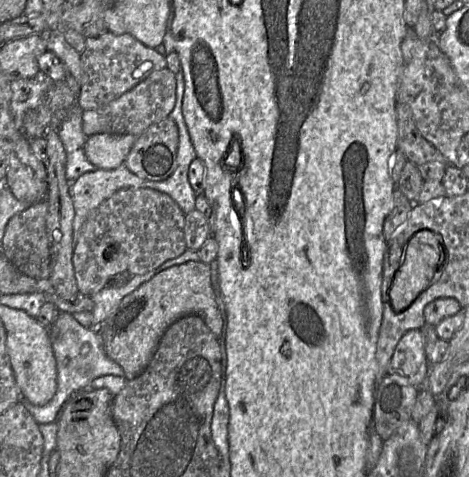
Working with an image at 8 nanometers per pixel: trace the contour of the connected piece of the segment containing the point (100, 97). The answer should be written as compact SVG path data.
M108 31L97 37L86 38L80 58L82 81L77 107L81 111L94 110L109 104L151 73L167 66L165 57L155 48L145 46L129 34L117 35Z

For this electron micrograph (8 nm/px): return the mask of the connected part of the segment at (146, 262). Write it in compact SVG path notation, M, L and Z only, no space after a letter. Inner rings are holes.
M149 188L116 191L91 211L79 233L72 255L79 292L91 297L117 274L142 275L180 256L187 249L184 224L185 214L165 193Z

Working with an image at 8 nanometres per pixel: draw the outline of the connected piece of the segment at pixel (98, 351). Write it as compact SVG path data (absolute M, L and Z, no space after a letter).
M68 312L58 313L48 329L57 366L56 393L44 406L33 405L20 395L20 402L39 424L54 422L58 411L69 397L84 388L92 388L91 383L97 377L105 375L124 377L123 369L106 355L99 332L92 328L83 327L72 314Z

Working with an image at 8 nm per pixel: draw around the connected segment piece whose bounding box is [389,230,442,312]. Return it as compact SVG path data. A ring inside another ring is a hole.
M420 230L412 236L389 292L394 311L406 309L430 284L441 259L442 246L437 234Z

